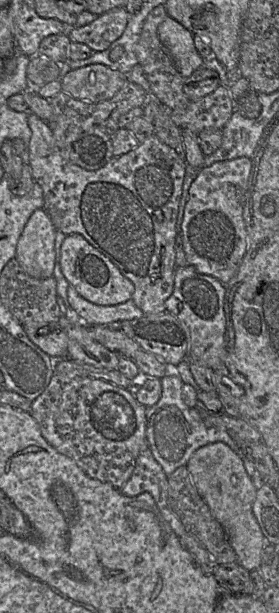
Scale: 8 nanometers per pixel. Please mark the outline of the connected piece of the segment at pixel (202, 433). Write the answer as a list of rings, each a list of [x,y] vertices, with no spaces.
[[[165,375],[161,380],[162,394],[158,402],[146,407],[146,440],[154,459],[160,464],[166,476],[171,475],[180,466],[186,465],[192,454],[200,447],[214,442],[223,442],[234,452],[238,445],[221,427],[205,424],[199,410],[190,408],[182,398],[183,381],[178,375]]]

